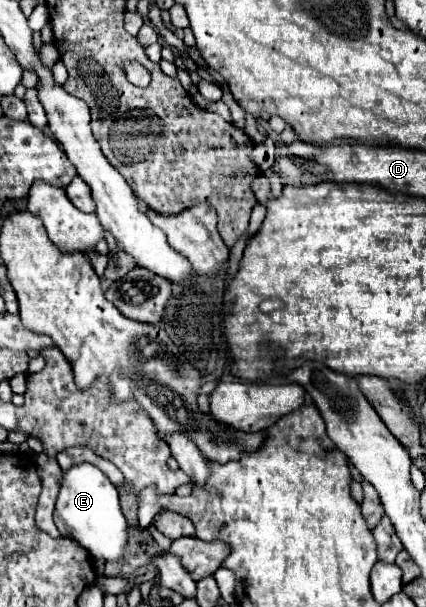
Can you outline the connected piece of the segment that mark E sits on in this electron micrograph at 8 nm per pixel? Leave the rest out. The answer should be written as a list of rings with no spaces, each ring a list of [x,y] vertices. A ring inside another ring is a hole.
[[[90,463],[74,465],[64,473],[54,511],[54,523],[64,537],[72,537],[94,559],[102,559],[104,563],[120,561],[128,549],[128,523],[120,509],[118,491],[112,481]]]

